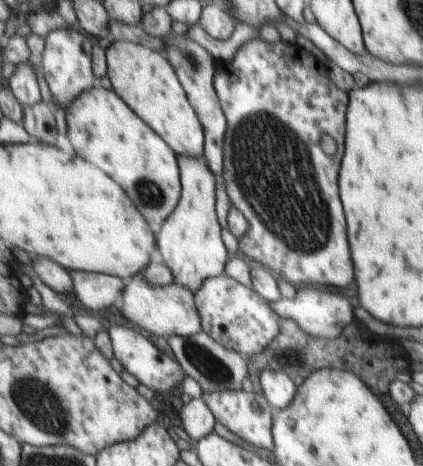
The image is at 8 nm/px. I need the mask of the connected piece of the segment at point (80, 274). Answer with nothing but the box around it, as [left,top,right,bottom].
[68,270,125,315]

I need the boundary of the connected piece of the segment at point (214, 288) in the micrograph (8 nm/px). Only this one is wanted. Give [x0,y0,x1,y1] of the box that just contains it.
[194,273,281,362]

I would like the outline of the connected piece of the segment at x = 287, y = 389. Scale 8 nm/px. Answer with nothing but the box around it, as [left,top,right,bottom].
[258,369,297,408]

